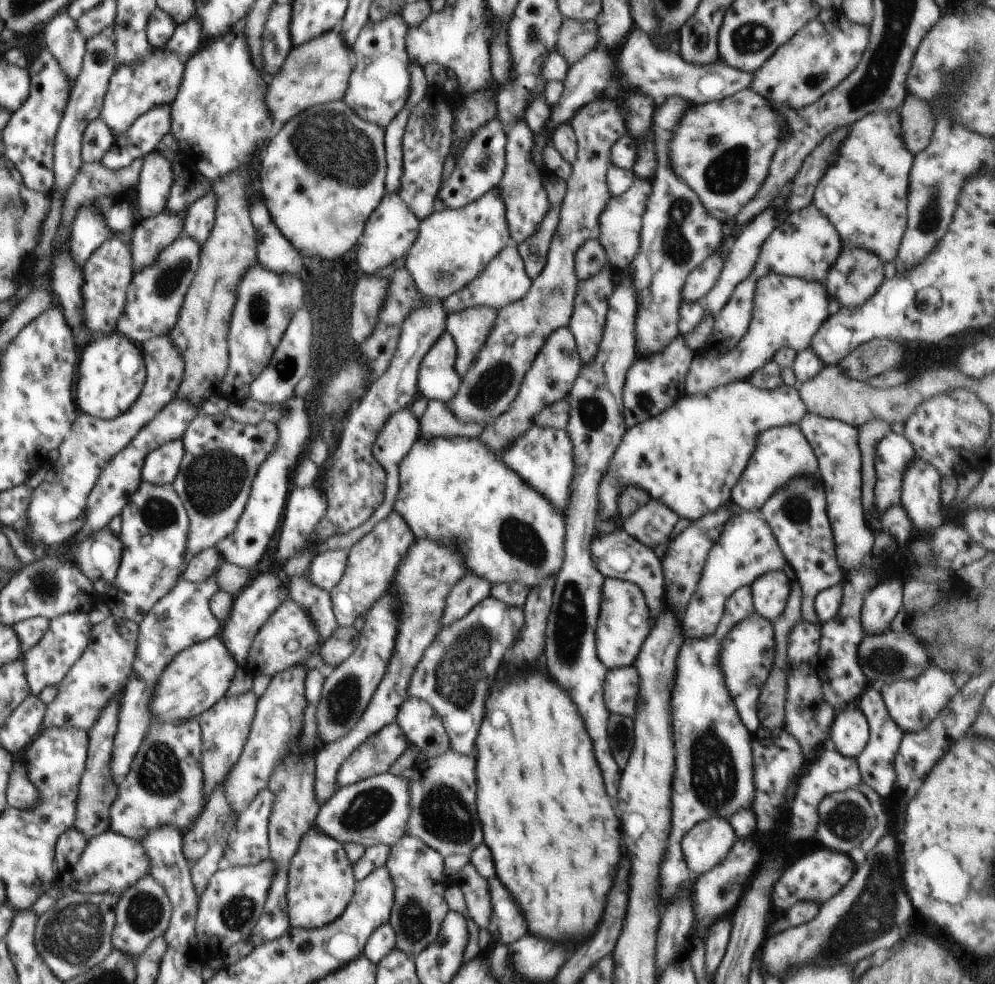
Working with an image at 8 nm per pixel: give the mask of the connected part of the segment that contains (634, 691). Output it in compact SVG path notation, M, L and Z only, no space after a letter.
M634 666L610 669L605 676L604 698L610 712L634 716L638 700L638 672Z

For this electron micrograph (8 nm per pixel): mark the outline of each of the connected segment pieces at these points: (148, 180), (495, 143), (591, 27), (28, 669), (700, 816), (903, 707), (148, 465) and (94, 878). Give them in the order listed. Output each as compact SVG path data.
M158 150L146 154L142 164L136 186L136 205L142 219L147 219L166 210L175 180L171 161Z
M497 116L481 126L470 138L465 149L456 158L456 164L451 176L441 184L440 197L450 209L459 209L478 200L490 189L498 186L503 177L506 166L505 146L507 136L502 123Z
M563 19L556 50L568 61L570 66L599 44L597 28L595 20L582 22L576 19Z
M66 613L49 620L49 627L41 641L22 656L25 677L32 695L39 695L46 687L58 685L82 656L89 643L92 624L88 613Z
M748 585L740 587L728 598L716 634L704 640L686 640L678 656L678 676L672 692L672 724L676 744L676 772L672 782L672 834L668 838L668 850L660 872L664 898L678 896L680 886L684 884L688 887L694 879L681 849L684 835L695 824L712 817L730 820L736 810L750 806L754 800L752 754L755 743L752 741L752 733L741 721L729 688L724 686L724 674L720 674L718 664L720 642L739 622L754 614L752 589Z
M937 663L928 667L916 680L886 684L884 702L892 720L900 727L901 732L915 733L921 731L944 711L954 695L966 686L972 676L958 671L957 676L952 672L942 670Z
M183 438L167 442L153 450L144 461L141 480L150 484L172 485L183 462Z
M112 830L93 836L73 868L72 889L82 895L110 893L120 896L142 877L150 875L151 864L144 847L131 838Z

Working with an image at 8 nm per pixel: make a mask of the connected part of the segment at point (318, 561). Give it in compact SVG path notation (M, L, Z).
M331 550L312 557L307 579L318 588L330 592L343 577L347 565L347 551Z

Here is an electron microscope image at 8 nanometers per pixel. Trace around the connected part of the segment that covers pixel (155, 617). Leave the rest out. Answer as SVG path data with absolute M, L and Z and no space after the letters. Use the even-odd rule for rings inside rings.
M214 576L199 583L180 578L139 624L133 670L120 700L117 731L113 740L109 764L112 779L120 782L128 774L131 762L145 739L151 723L149 706L153 688L164 667L168 666L179 652L218 634L220 622L211 611L211 598L218 589Z

